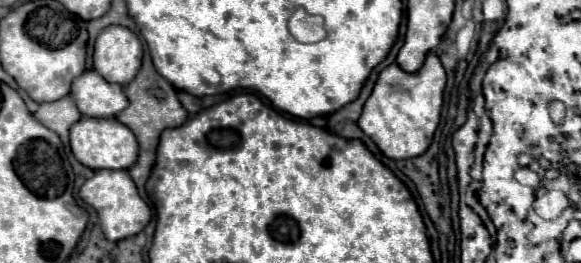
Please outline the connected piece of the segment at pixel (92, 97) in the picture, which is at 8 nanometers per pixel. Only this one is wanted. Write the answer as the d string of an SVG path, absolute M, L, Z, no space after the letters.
M94 69L72 81L72 97L78 111L86 117L116 117L116 113L128 107L122 85L110 85Z

